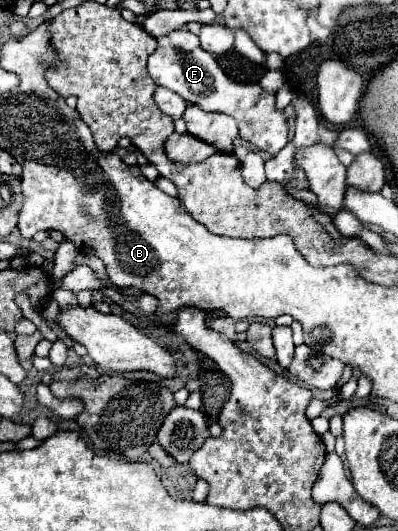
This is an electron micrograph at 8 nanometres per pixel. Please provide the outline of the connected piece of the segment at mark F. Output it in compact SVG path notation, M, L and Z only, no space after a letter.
M173 30L165 36L157 38L157 50L149 56L149 76L159 84L165 86L173 92L177 92L179 96L183 96L189 104L199 106L205 112L221 112L227 116L233 116L239 124L239 136L243 140L247 140L249 144L253 144L257 150L263 150L271 156L277 156L277 152L281 148L285 148L287 144L287 116L283 114L283 110L277 110L275 106L275 93L264 90L258 83L245 84L245 82L235 82L231 80L217 64L215 56L207 54L201 46L199 46L199 38L195 34L191 34L189 30Z

